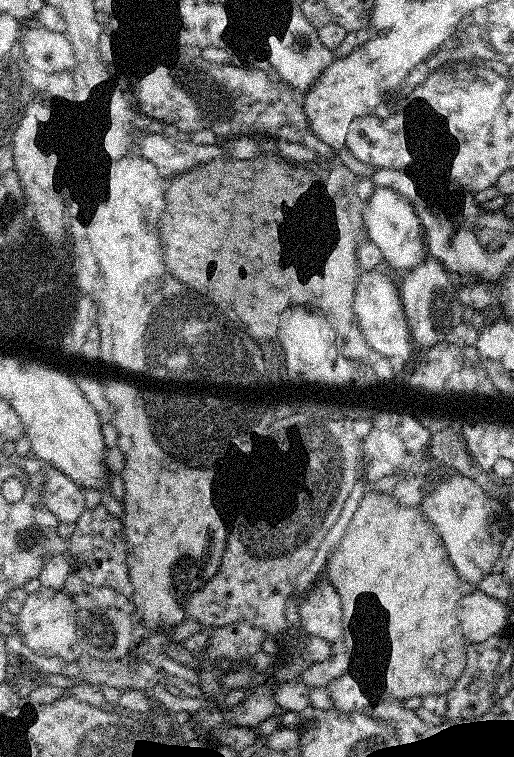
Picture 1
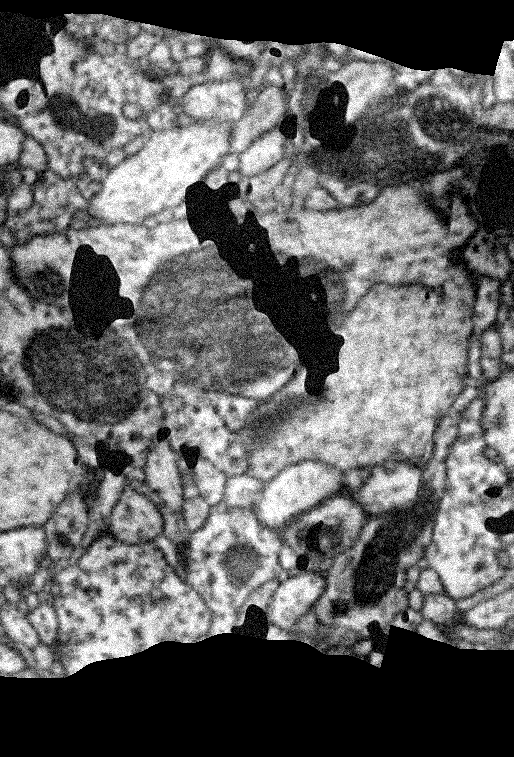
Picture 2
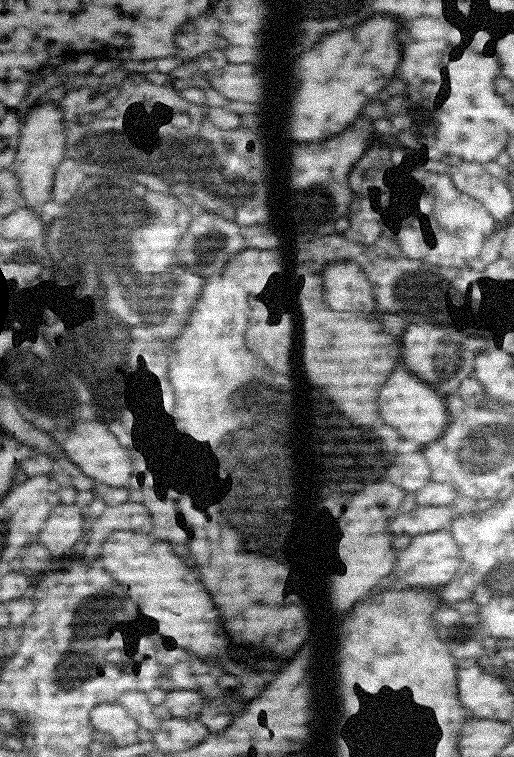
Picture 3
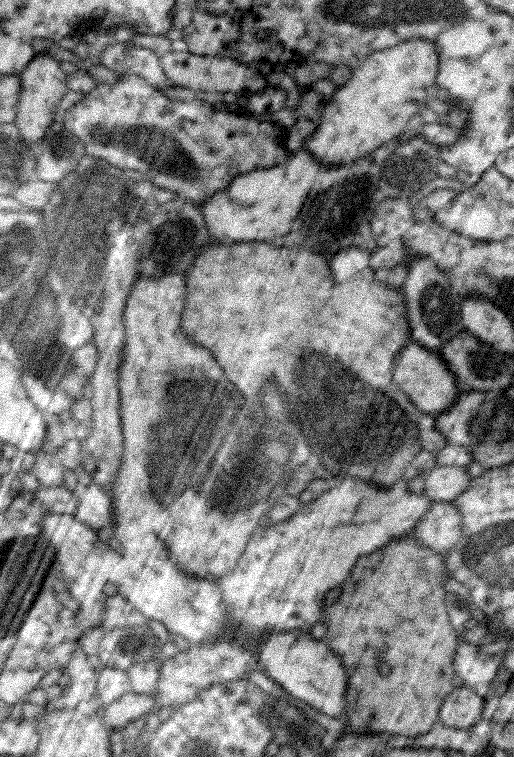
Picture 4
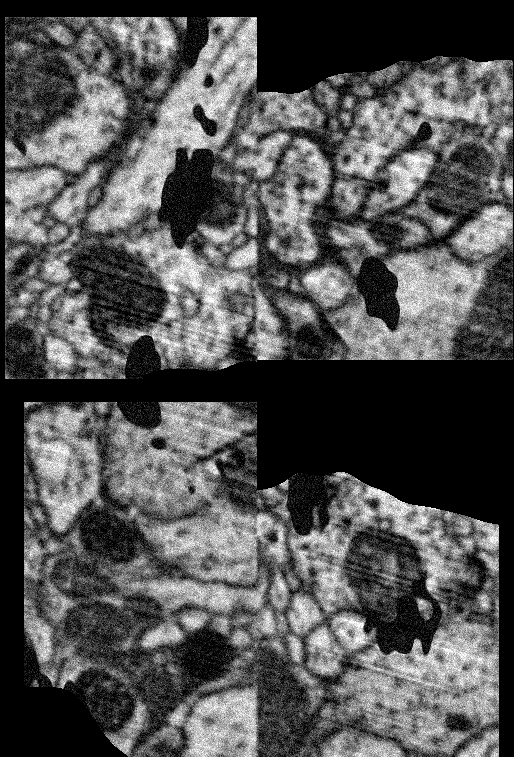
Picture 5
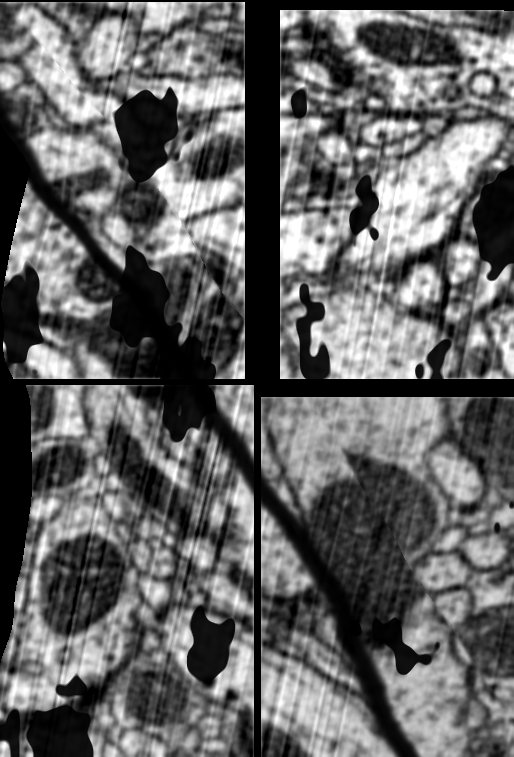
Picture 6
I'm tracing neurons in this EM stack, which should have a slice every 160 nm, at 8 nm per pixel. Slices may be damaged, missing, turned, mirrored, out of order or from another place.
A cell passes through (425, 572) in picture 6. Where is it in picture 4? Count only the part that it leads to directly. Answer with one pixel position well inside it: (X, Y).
(279, 586)

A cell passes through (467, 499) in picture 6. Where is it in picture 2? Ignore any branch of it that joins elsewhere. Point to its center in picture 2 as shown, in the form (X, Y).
(298, 489)

